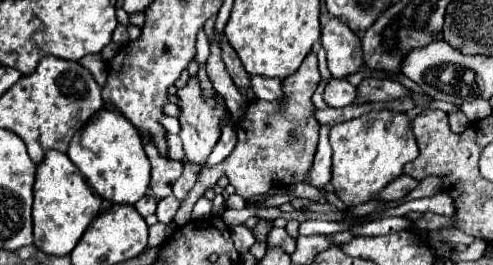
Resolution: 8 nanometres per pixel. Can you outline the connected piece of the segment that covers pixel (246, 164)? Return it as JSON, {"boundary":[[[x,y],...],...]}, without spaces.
{"boundary":[[[310,53],[296,73],[282,79],[282,93],[284,97],[280,101],[264,101],[256,99],[248,103],[246,113],[242,119],[234,123],[238,143],[234,151],[216,167],[202,167],[200,177],[194,185],[194,189],[188,193],[188,199],[180,205],[176,213],[176,223],[186,225],[190,221],[190,211],[194,205],[194,199],[204,195],[208,187],[214,187],[216,181],[226,175],[230,179],[230,185],[236,187],[236,193],[244,199],[252,199],[254,195],[268,193],[274,187],[286,187],[294,183],[302,183],[306,169],[310,169],[316,145],[318,145],[318,131],[320,123],[316,119],[316,105],[312,103],[312,95],[320,83],[320,71],[318,71],[318,59],[314,53]]]}

